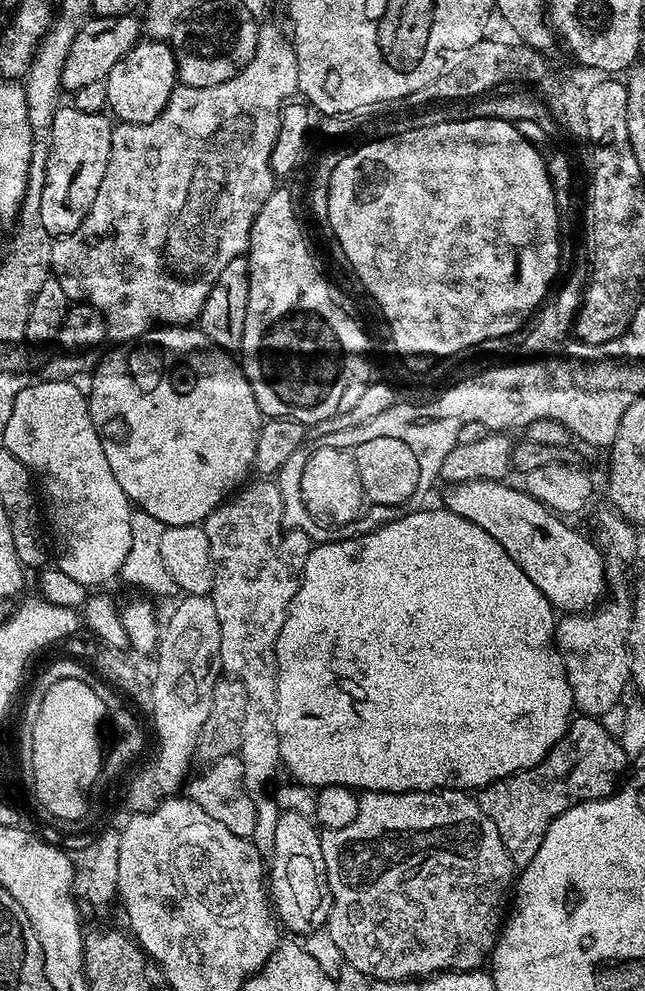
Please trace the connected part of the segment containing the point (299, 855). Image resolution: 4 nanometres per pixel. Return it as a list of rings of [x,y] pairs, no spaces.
[[[281,811],[278,830],[274,830],[270,871],[266,876],[270,900],[279,923],[285,929],[288,927],[290,931],[297,932],[300,938],[323,929],[332,909],[330,882],[326,878],[326,862],[322,858],[321,829],[309,817],[308,820],[300,812]]]

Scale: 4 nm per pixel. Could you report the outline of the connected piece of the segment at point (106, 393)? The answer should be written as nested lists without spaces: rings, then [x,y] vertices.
[[[157,326],[127,346],[116,346],[108,357],[101,359],[93,374],[92,392],[87,395],[88,409],[100,436],[102,450],[106,454],[106,462],[110,462],[110,470],[114,470],[114,478],[118,478],[118,486],[128,495],[129,501],[137,509],[158,518],[164,525],[186,526],[200,524],[216,507],[233,495],[249,479],[248,472],[253,471],[254,446],[258,442],[258,434],[262,423],[262,413],[254,398],[254,390],[250,390],[250,382],[244,376],[239,363],[224,349],[220,348],[196,326]]]

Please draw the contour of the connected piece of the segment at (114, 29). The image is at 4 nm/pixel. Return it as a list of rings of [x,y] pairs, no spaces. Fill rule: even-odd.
[[[139,15],[96,16],[81,23],[78,34],[70,46],[70,54],[66,54],[66,62],[62,66],[61,89],[65,93],[75,94],[89,82],[107,80],[110,70],[114,70],[121,58],[135,48],[142,40],[142,20]]]

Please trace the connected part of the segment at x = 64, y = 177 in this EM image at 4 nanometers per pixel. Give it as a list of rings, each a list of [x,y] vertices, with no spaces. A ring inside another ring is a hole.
[[[75,106],[64,107],[57,107],[52,115],[52,145],[46,162],[40,207],[42,226],[46,226],[53,238],[68,236],[78,230],[78,226],[82,226],[82,218],[90,214],[98,186],[102,186],[102,174],[106,174],[114,127],[113,121],[104,112],[83,112]]]

